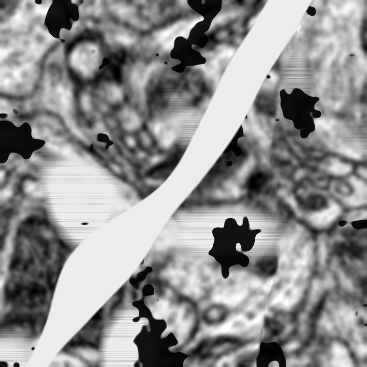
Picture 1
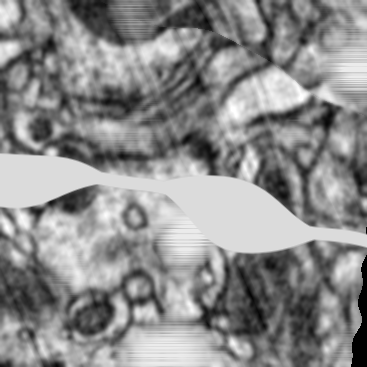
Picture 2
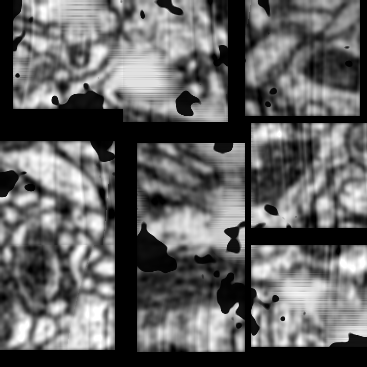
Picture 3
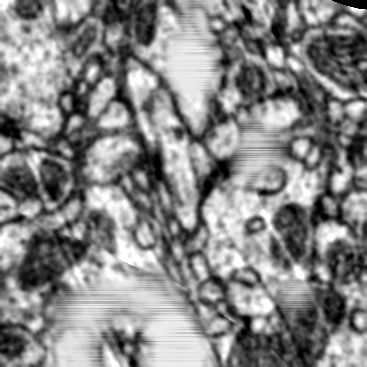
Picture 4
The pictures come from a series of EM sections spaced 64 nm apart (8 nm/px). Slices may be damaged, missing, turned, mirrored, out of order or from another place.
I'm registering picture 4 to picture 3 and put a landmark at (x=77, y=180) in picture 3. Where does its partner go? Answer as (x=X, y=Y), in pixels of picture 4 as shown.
(x=186, y=108)

